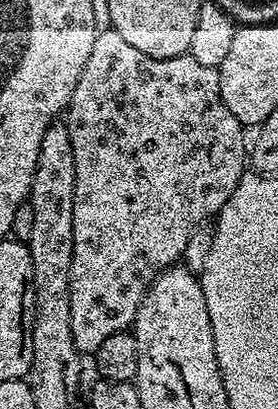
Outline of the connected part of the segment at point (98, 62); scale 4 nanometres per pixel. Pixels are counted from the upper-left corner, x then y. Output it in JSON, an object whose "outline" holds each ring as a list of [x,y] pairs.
{"outline":[[[104,29],[96,35],[96,43],[92,43],[92,51],[88,55],[88,63],[84,63],[84,72],[80,74],[80,83],[76,83],[76,91],[72,91],[70,105],[64,110],[64,124],[72,139],[72,159],[76,159],[76,195],[72,207],[72,267],[70,268],[70,310],[72,311],[72,339],[79,354],[93,355],[100,343],[108,339],[108,335],[127,332],[133,326],[140,303],[155,277],[164,269],[182,261],[182,252],[188,247],[188,239],[197,225],[217,218],[218,213],[228,203],[232,191],[240,183],[244,170],[248,165],[248,133],[224,107],[224,99],[220,99],[220,79],[218,70],[204,67],[204,63],[196,63],[189,55],[172,59],[152,59],[152,55],[144,55],[144,51],[136,51],[132,43],[127,43],[115,29]]]}

